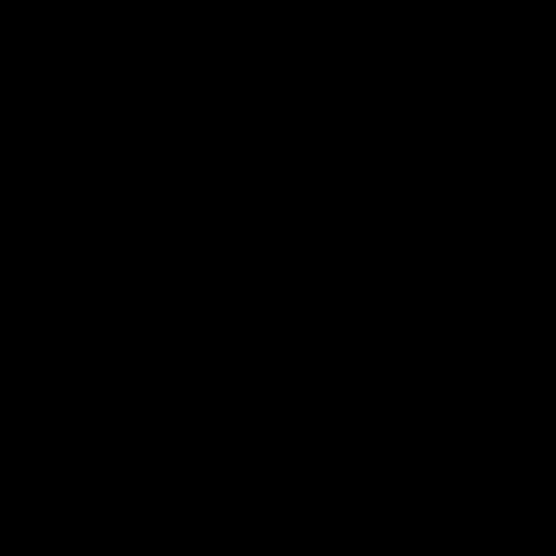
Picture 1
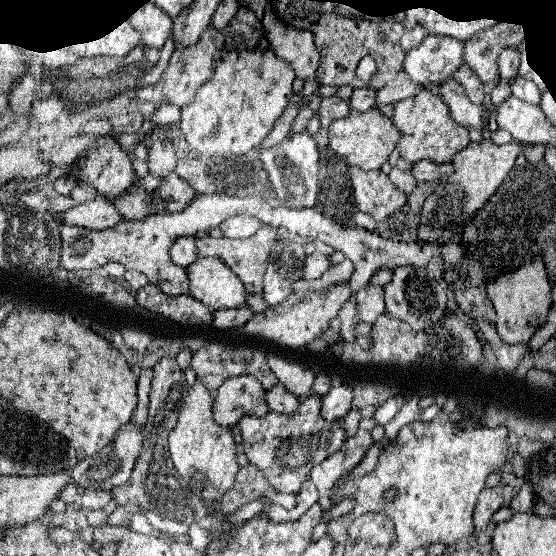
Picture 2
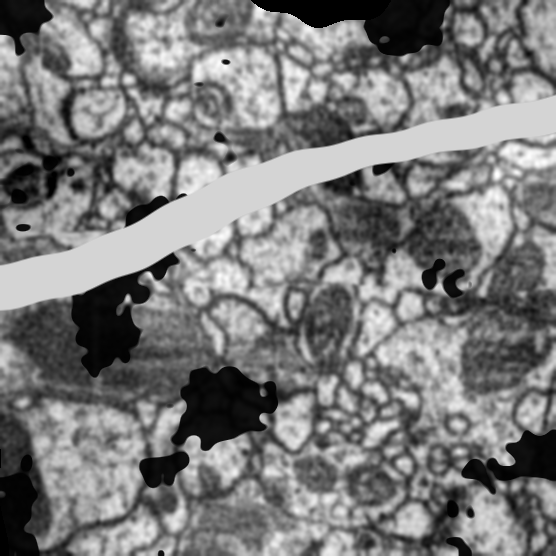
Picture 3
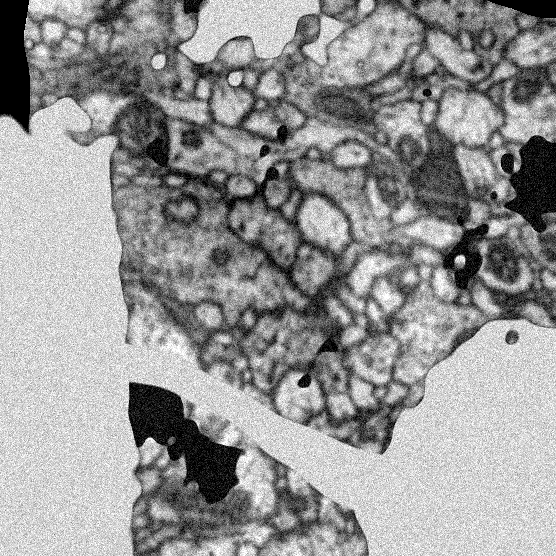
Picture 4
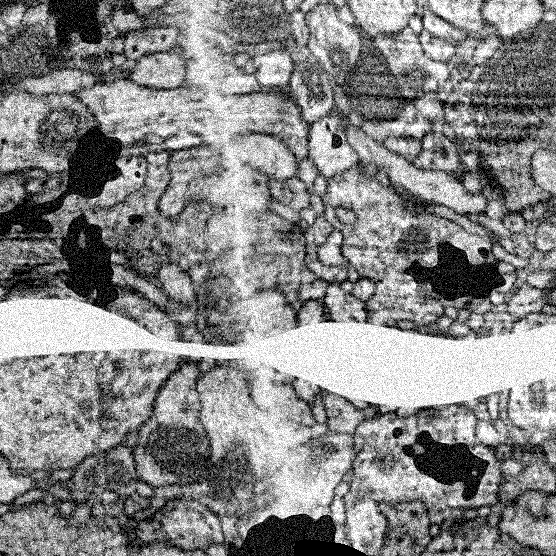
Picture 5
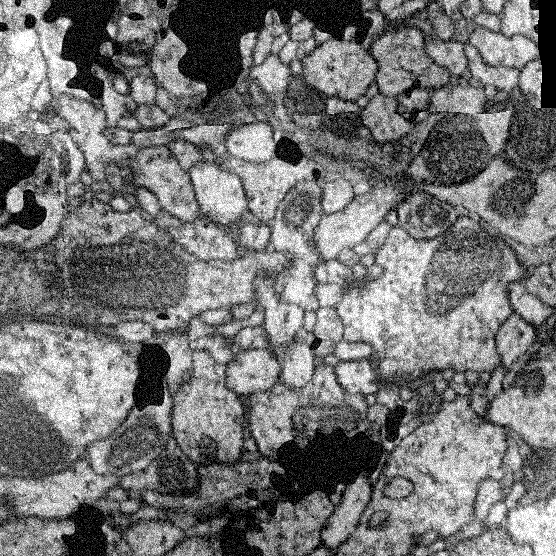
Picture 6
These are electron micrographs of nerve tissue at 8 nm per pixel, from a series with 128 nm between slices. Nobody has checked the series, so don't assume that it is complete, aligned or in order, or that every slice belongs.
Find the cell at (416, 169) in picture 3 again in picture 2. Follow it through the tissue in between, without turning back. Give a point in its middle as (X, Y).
(402, 176)

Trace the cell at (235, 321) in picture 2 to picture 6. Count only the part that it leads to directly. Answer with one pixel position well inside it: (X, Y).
(253, 237)

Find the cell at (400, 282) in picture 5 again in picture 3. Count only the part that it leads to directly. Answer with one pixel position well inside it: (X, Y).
(454, 376)

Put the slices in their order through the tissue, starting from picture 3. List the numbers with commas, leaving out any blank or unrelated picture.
3, 6, 2, 4, 5

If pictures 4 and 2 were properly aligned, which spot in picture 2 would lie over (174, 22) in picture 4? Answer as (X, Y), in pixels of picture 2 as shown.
(50, 116)

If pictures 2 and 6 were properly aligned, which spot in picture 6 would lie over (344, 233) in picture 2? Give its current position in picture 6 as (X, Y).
(354, 166)

